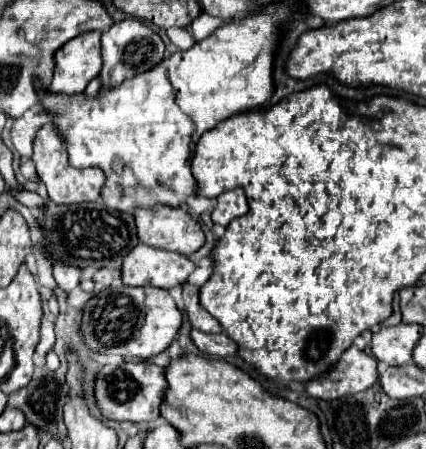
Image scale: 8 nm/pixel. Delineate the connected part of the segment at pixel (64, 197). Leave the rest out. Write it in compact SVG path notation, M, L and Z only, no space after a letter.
M46 123L36 139L34 139L34 153L32 153L32 159L36 163L36 171L38 171L38 177L42 179L42 183L46 185L48 189L48 195L50 199L57 205L73 205L78 203L84 203L84 201L94 201L100 197L100 189L106 181L106 177L102 175L102 171L98 169L76 169L76 167L70 167L68 163L68 153L66 153L66 147L64 143L60 141L58 133L54 131L54 127L50 123Z

